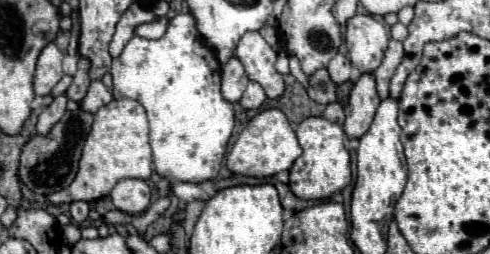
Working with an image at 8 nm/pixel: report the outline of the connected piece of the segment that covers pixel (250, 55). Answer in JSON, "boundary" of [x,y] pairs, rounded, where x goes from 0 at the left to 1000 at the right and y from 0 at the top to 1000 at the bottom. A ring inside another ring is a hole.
{"boundary":[[[502,126],[482,181],[482,220],[498,252],[506,307],[535,331],[547,386],[576,378],[580,315],[576,315],[576,291],[567,291],[559,268],[567,213],[531,142],[531,126]]]}

